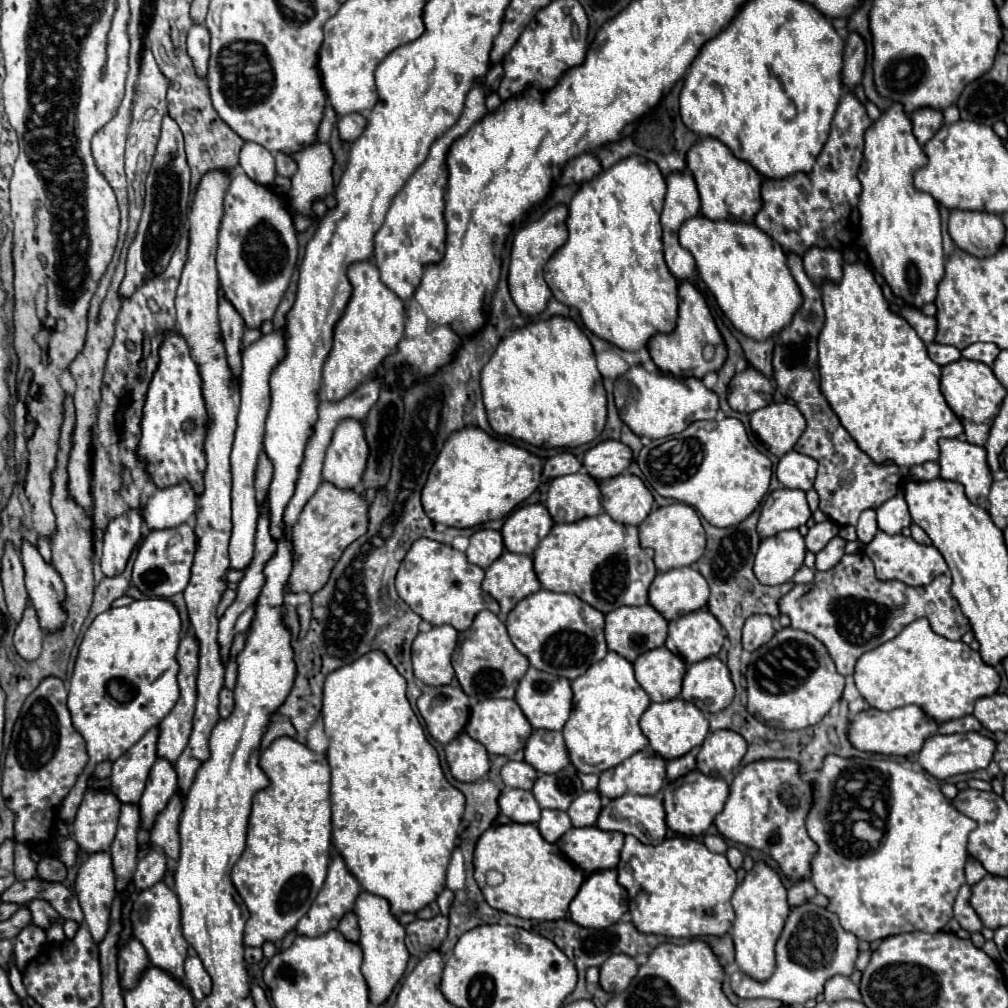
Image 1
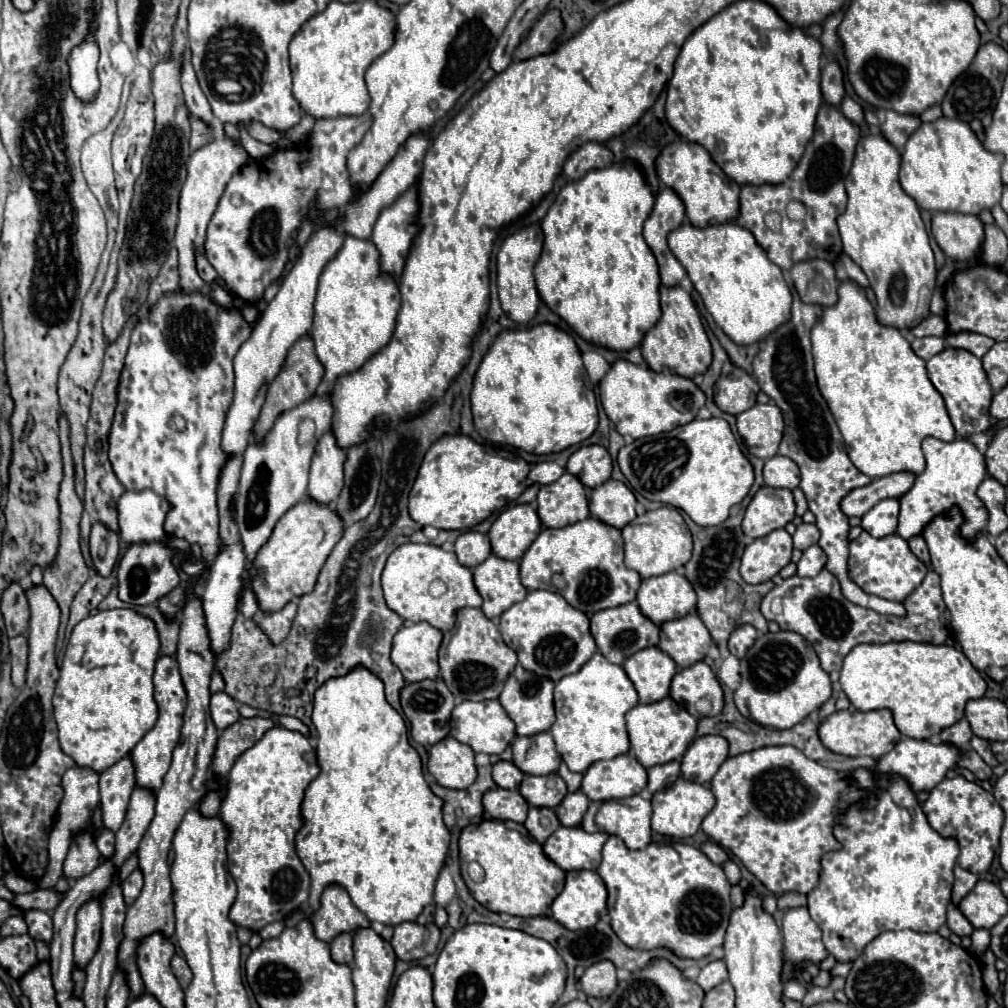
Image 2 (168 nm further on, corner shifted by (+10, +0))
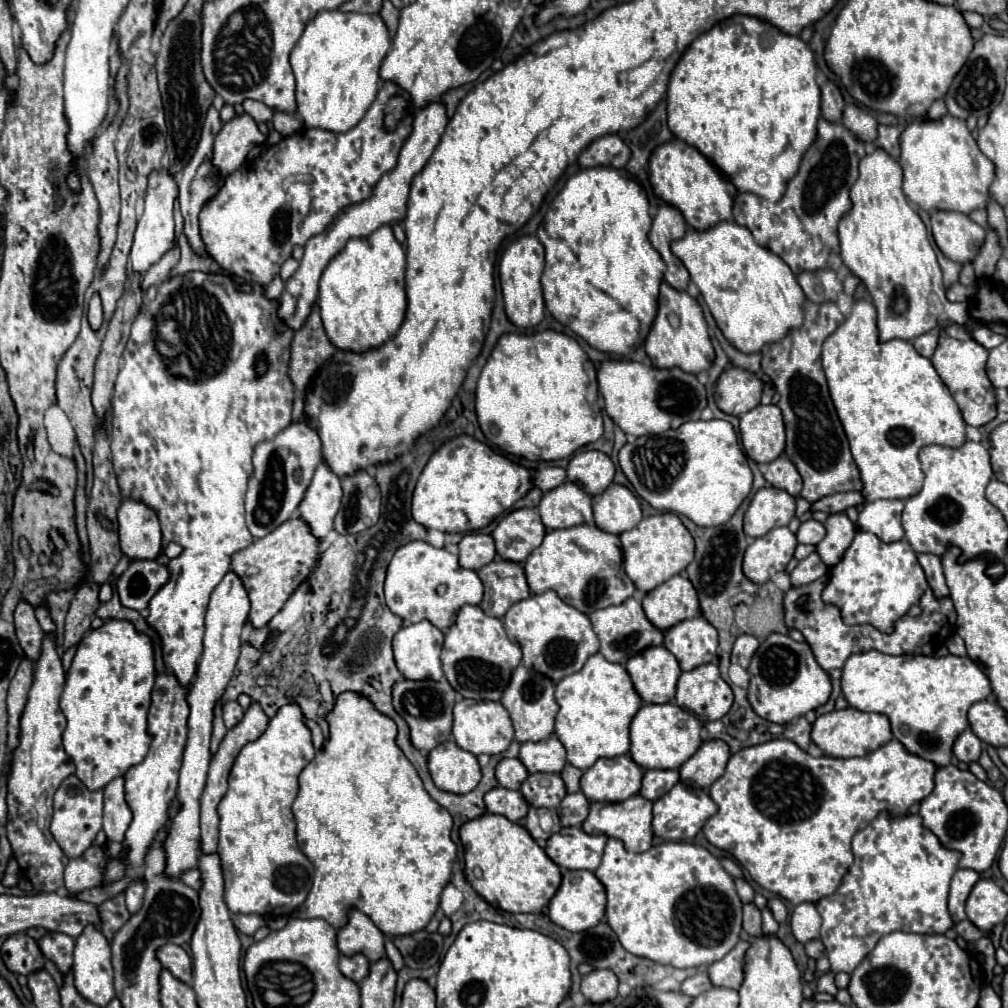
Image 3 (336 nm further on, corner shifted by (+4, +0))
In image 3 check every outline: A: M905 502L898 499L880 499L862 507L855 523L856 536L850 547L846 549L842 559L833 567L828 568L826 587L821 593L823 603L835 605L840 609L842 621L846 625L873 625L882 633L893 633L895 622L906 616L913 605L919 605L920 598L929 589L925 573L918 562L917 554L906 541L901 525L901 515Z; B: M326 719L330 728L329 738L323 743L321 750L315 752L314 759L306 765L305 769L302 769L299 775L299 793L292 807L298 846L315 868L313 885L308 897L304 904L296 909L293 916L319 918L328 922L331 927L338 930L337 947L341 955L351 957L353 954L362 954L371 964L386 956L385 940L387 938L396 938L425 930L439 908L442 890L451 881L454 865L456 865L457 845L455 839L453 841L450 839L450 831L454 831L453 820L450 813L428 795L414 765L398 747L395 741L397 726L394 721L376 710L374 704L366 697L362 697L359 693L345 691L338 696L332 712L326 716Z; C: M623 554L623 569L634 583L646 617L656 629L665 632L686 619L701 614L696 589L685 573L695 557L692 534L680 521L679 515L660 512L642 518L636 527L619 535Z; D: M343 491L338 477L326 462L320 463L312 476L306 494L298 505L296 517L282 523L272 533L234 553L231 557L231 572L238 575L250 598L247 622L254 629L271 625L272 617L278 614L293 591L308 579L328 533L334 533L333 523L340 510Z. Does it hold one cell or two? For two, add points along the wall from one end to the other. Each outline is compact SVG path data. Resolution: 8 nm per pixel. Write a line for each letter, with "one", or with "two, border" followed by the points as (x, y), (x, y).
A: two, border (857, 530), (872, 532), (885, 542), (903, 539)
B: two, border (338, 930), (344, 925), (348, 912), (352, 908), (356, 908), (363, 912), (387, 937)
C: two, border (683, 574), (674, 574), (664, 582), (640, 595)
D: two, border (296, 517), (307, 526), (309, 532), (322, 545)

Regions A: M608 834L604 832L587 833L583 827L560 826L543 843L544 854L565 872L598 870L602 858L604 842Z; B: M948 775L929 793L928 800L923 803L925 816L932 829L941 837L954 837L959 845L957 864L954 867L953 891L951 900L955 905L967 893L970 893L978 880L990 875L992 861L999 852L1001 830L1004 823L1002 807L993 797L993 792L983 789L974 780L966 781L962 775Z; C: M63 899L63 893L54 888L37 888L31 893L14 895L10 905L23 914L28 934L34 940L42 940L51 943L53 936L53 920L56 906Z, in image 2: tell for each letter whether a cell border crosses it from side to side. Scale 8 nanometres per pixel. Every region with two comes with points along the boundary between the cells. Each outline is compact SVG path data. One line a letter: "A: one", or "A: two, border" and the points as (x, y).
A: one
B: two, border (956, 864), (969, 870), (981, 877)
C: two, border (22, 913), (28, 908), (40, 908), (50, 914)

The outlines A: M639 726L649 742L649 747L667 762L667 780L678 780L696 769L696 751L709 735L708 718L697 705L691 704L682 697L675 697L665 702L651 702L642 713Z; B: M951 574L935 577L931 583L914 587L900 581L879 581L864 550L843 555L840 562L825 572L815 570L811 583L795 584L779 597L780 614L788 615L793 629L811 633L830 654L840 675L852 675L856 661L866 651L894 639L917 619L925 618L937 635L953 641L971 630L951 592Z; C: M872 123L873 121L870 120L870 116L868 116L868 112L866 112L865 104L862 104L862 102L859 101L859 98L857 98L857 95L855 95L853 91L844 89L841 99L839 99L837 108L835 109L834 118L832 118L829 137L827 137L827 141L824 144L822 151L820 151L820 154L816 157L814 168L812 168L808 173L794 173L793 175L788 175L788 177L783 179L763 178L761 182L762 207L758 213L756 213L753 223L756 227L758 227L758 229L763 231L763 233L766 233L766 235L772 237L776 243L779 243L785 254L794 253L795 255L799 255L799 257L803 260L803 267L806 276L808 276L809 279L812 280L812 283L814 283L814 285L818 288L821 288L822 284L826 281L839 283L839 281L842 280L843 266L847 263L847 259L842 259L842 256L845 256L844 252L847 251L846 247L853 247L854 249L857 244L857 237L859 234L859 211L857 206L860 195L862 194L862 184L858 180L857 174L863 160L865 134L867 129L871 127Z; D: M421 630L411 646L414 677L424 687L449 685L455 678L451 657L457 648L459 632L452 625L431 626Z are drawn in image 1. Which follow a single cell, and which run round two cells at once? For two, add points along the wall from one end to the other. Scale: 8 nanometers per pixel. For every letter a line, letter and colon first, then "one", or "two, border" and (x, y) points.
A: two, border (695, 752), (687, 752), (667, 762)
B: one
C: two, border (843, 252), (835, 248), (812, 247), (801, 258)
D: one

